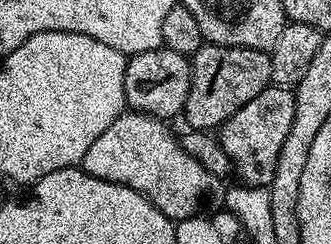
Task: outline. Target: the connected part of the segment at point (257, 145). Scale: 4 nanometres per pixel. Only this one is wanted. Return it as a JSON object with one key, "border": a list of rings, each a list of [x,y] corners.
{"border":[[[270,85],[259,93],[259,97],[251,97],[239,113],[235,113],[219,128],[219,142],[227,157],[233,162],[233,171],[246,187],[266,187],[275,177],[275,165],[279,161],[279,153],[283,149],[283,141],[291,129],[291,121],[295,117],[295,94],[290,88]]]}

